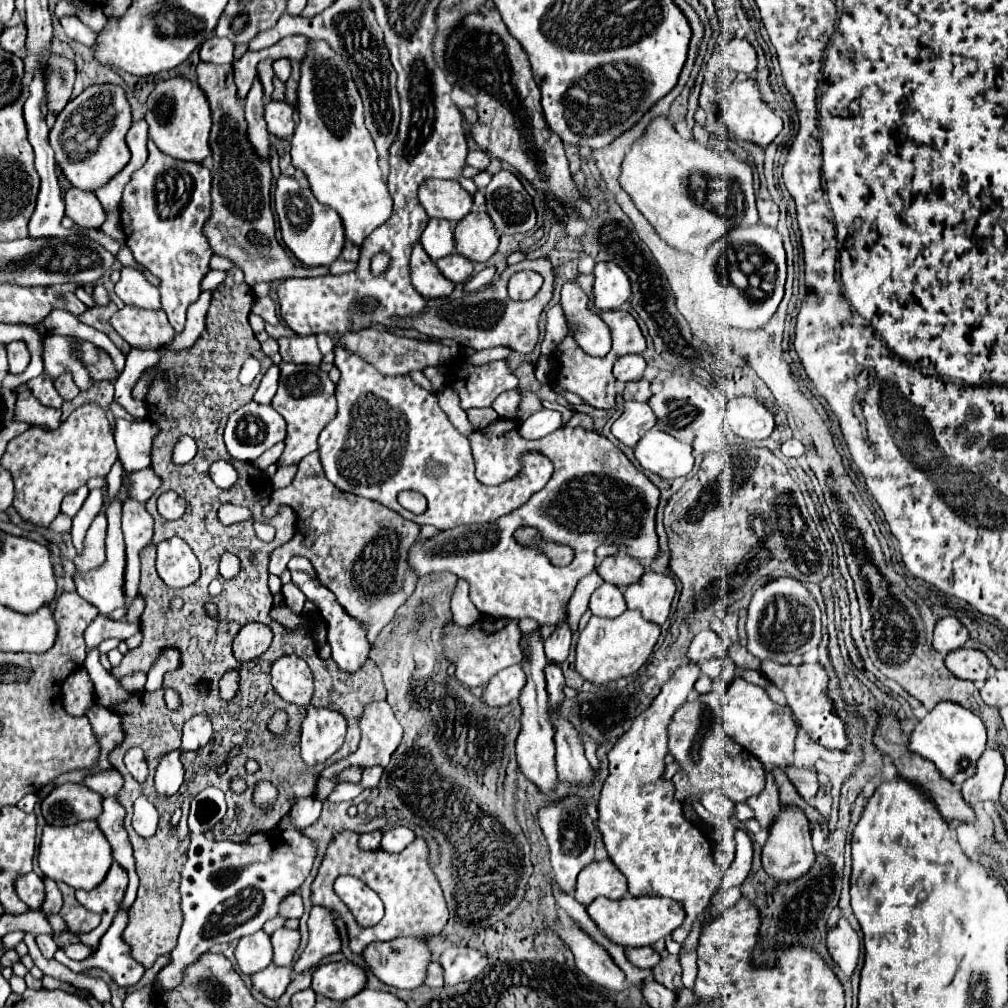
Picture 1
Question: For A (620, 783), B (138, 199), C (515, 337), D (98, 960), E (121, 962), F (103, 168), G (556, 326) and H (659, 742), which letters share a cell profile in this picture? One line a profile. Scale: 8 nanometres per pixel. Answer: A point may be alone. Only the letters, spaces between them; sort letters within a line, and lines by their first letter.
A H
B
C
D E
F
G

